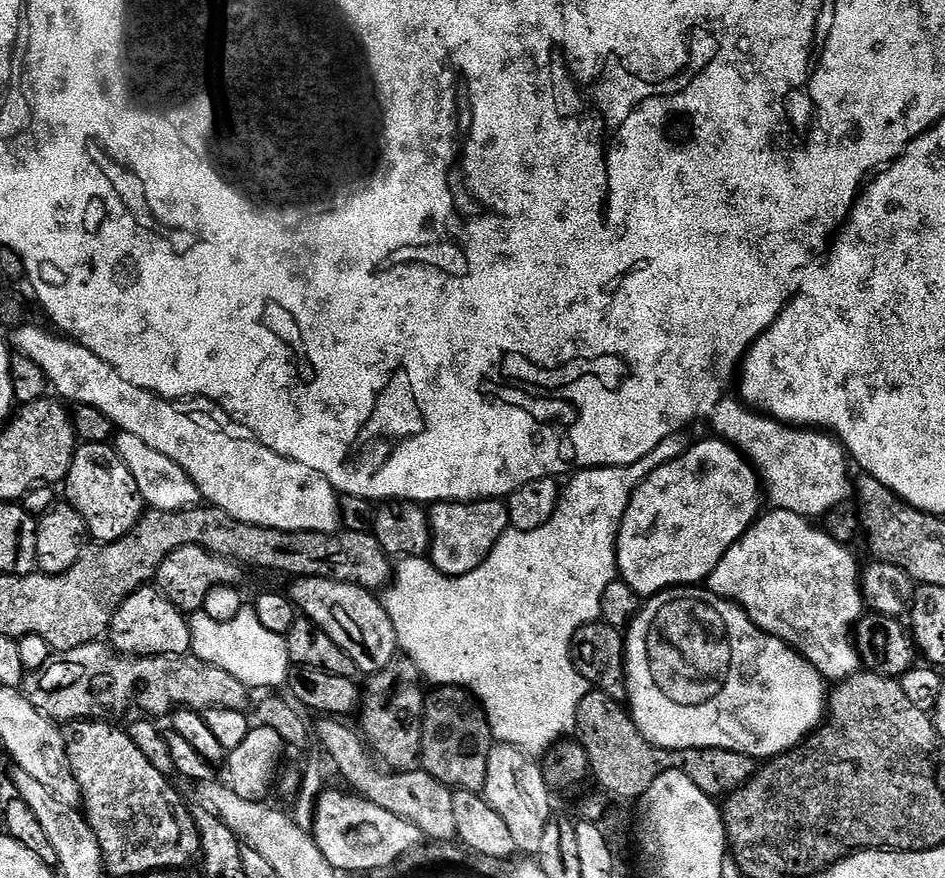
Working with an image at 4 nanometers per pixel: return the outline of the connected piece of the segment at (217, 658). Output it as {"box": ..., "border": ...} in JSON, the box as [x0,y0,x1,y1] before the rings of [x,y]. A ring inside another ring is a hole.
{"box":[190,606,290,690],"border":[[[245,606],[238,618],[230,622],[214,622],[214,618],[210,618],[203,610],[193,612],[190,616],[190,632],[191,655],[226,670],[226,674],[234,674],[234,678],[241,680],[249,690],[280,690],[287,685],[290,671],[288,641],[262,627],[262,622],[258,622],[255,607]]]}

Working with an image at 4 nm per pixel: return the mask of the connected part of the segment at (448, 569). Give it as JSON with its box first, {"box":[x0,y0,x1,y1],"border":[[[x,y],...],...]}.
{"box":[428,499,509,576],"border":[[[503,499],[457,502],[445,500],[431,505],[428,521],[432,523],[430,559],[439,572],[447,576],[470,574],[498,546],[502,534],[509,531],[508,505]]]}

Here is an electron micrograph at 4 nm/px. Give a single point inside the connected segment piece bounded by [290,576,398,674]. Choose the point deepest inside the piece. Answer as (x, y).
(359, 623)

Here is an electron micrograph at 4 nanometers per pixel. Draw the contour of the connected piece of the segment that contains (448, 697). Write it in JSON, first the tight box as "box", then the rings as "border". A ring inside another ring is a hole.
{"box":[420,685,493,793],"border":[[[441,685],[425,695],[420,751],[420,763],[424,772],[453,790],[483,793],[487,763],[493,746],[488,719],[479,701],[471,693],[464,688]]]}

